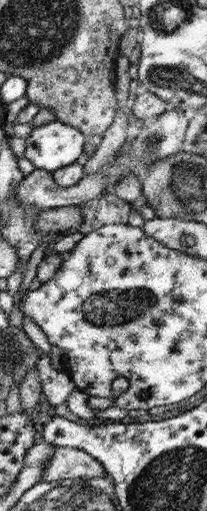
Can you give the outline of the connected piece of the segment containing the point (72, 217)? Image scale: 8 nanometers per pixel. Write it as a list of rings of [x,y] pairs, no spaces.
[[[78,205],[40,210],[35,221],[35,228],[42,232],[63,232],[82,226],[82,213]]]

